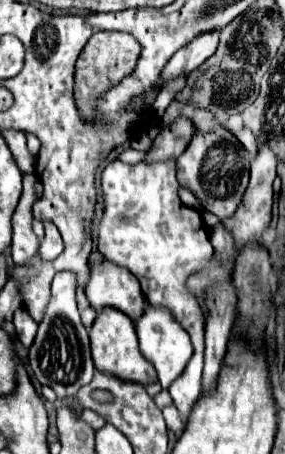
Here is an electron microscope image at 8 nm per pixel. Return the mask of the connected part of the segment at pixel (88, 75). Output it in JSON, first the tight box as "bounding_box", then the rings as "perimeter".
{"bounding_box":[75,31,140,122],"perimeter":[[[102,31],[94,34],[82,50],[77,64],[75,64],[75,102],[81,118],[85,122],[95,122],[97,100],[117,86],[121,78],[129,76],[135,70],[139,58],[140,44],[130,34],[119,31]]]}

